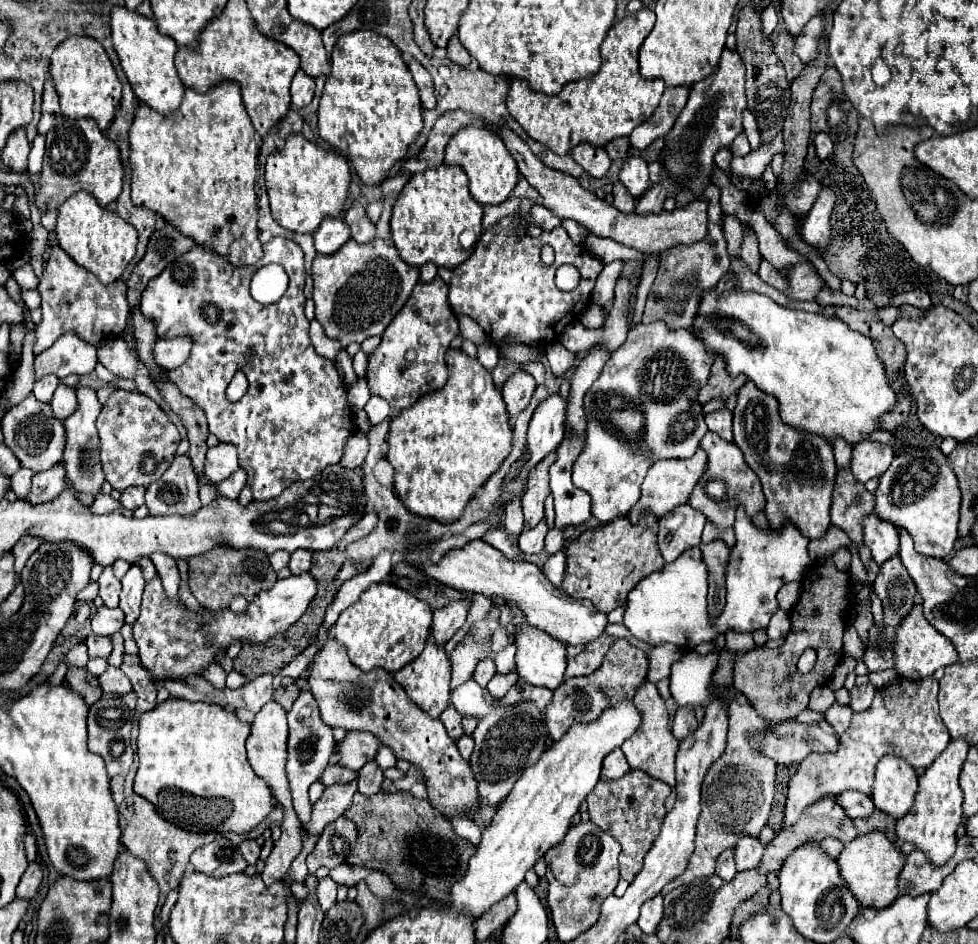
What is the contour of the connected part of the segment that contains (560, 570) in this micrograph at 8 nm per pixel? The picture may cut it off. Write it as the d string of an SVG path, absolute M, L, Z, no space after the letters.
M557 552L553 554L545 566L543 566L543 574L549 578L549 582L555 586L555 588L561 588L561 582L563 582L563 576L565 576L565 552Z

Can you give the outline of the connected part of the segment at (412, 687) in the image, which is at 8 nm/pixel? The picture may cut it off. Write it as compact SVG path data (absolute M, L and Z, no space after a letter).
M429 636L429 640L427 640L427 646L425 646L425 650L411 662L411 664L407 664L405 668L401 668L397 674L395 674L395 680L403 686L403 690L407 692L407 696L419 706L419 708L423 708L431 718L439 718L441 716L441 712L449 706L449 680L451 680L451 662L449 662L449 658L447 658L447 654L445 654L445 650L441 648L441 646L435 646L435 642L431 640L431 636Z

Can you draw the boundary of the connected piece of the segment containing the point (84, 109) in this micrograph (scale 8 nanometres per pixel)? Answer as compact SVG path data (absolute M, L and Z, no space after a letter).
M87 36L63 40L51 54L51 80L59 94L61 112L67 118L93 118L101 132L109 128L121 100L121 82L103 46Z

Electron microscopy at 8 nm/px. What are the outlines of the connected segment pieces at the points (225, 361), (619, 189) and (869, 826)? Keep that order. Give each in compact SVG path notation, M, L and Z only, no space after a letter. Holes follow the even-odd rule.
M279 236L271 238L263 245L263 249L264 255L257 264L235 268L215 252L195 246L191 252L167 264L167 268L155 276L151 284L147 284L139 306L141 314L155 324L157 336L191 338L193 348L189 360L175 370L163 370L163 374L167 374L167 380L173 382L183 396L191 398L199 408L205 410L211 434L215 434L221 442L231 442L237 446L239 466L247 472L247 486L253 492L253 500L277 498L293 482L309 480L321 474L329 464L339 464L347 438L355 434L353 410L347 402L347 388L337 374L335 362L317 356L307 336L309 320L303 314L303 250L297 242ZM271 262L285 268L289 276L289 288L281 300L273 304L261 304L251 298L249 282L259 268ZM237 370L245 372L249 390L241 400L229 402L225 390Z
M619 182L613 184L613 206L623 214L633 214L633 208L635 208L635 198L631 198L629 192L625 192L623 184Z
M873 810L871 816L867 818L855 818L853 820L855 828L859 834L867 834L867 832L885 832L887 838L891 842L897 842L897 836L895 836L895 820L891 816L887 816L885 812L879 812L879 810Z

